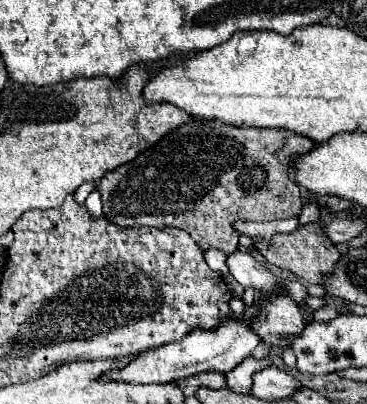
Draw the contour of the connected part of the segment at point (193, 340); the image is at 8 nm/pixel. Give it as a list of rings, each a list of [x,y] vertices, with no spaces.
[[[255,304],[251,306],[251,308],[247,308],[245,310],[245,314],[243,314],[243,318],[241,320],[235,320],[235,318],[229,318],[229,320],[223,320],[213,332],[207,332],[207,330],[195,330],[195,332],[191,332],[189,336],[185,336],[183,340],[177,340],[177,342],[171,342],[171,344],[163,344],[163,346],[159,346],[159,348],[149,348],[149,350],[145,350],[143,354],[139,354],[135,360],[131,360],[123,370],[117,370],[117,372],[111,372],[109,376],[105,376],[105,378],[109,378],[109,380],[125,380],[125,382],[131,382],[131,384],[151,384],[151,382],[169,382],[169,380],[181,380],[181,378],[187,378],[187,376],[191,376],[191,374],[199,374],[199,372],[221,372],[221,374],[227,374],[227,372],[231,372],[237,364],[241,364],[255,348],[257,348],[257,344],[259,344],[259,336],[249,328],[249,322],[251,322],[251,318],[255,316]]]

